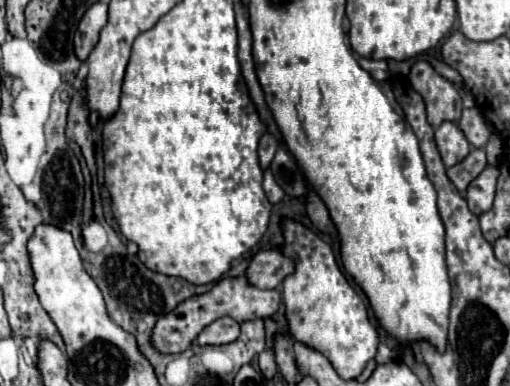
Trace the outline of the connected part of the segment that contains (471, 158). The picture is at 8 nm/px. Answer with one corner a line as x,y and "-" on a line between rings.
472,150
460,164
446,170
450,182
458,188
458,192
464,196
468,184
486,168
486,152
484,150

